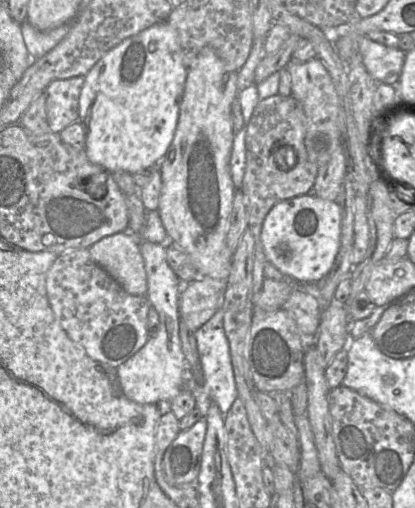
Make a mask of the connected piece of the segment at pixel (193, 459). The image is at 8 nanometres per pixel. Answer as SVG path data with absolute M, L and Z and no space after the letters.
M204 418L190 429L181 430L162 456L162 468L170 485L195 483L201 467L201 455L207 424Z

